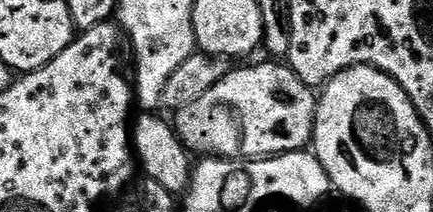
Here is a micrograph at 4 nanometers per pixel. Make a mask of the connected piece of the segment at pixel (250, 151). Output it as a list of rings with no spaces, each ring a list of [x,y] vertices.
[[[267,60],[271,62],[259,62],[256,66],[243,66],[240,70],[231,68],[228,73],[219,82],[213,84],[207,92],[199,100],[193,101],[187,107],[181,107],[173,118],[173,129],[179,135],[180,142],[187,147],[192,155],[198,156],[214,156],[217,158],[233,158],[236,160],[258,160],[260,158],[270,158],[281,154],[294,154],[296,152],[303,152],[312,145],[313,135],[315,132],[315,103],[317,101],[317,94],[312,87],[306,86],[305,83],[299,79],[290,66],[280,64],[278,61]]]

